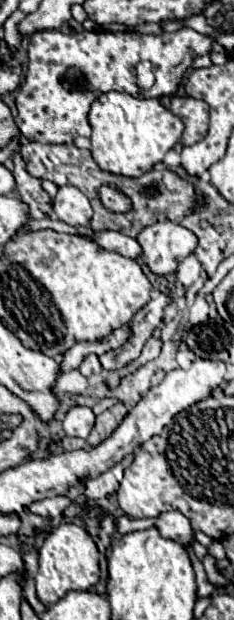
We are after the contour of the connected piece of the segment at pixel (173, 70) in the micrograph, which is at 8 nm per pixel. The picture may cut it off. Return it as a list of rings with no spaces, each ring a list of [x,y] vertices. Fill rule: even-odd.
[[[188,27],[174,33],[164,31],[160,35],[140,35],[134,31],[82,31],[76,35],[64,35],[62,31],[36,31],[28,39],[30,63],[16,95],[16,125],[24,137],[38,143],[72,143],[74,133],[90,137],[88,111],[100,93],[124,91],[134,97],[172,95],[192,59],[206,55],[210,45],[210,37]],[[132,55],[152,63],[156,83],[150,91],[136,87],[134,63],[130,61]]]

